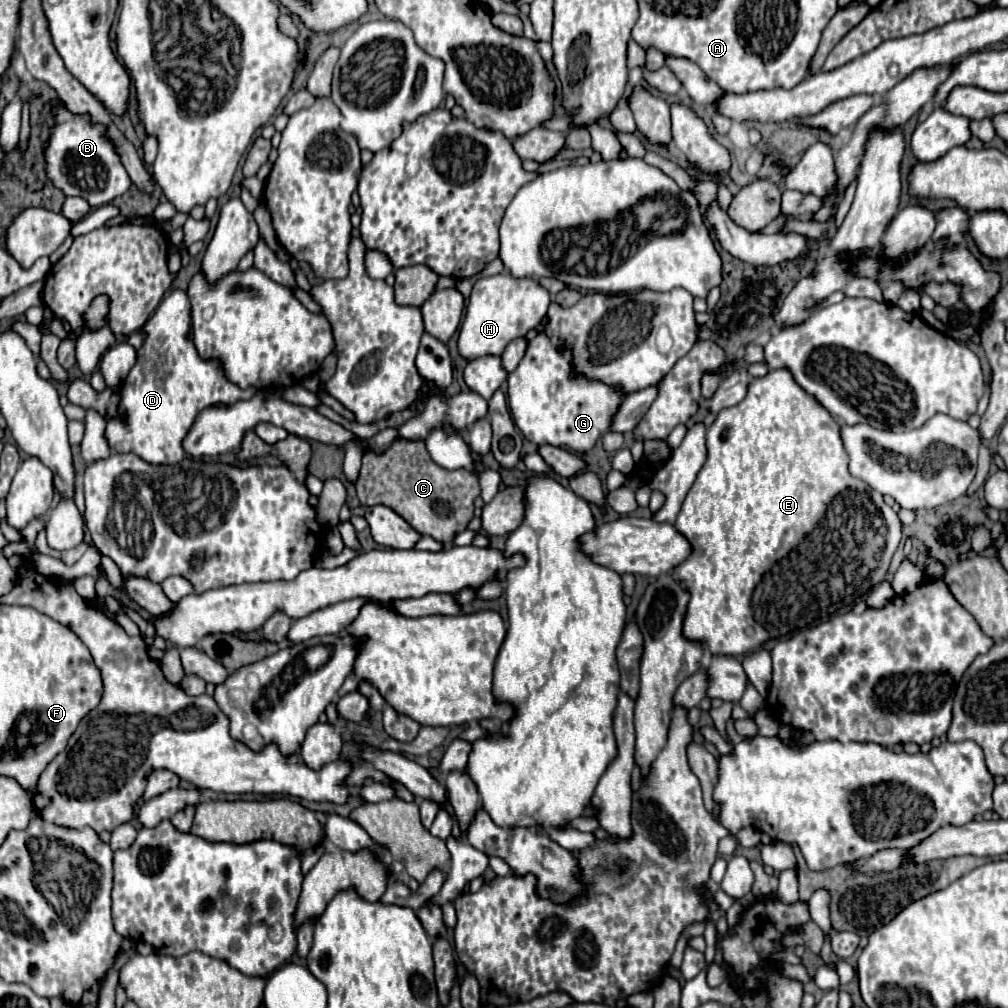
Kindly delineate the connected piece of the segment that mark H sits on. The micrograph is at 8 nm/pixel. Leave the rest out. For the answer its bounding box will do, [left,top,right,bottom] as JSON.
[458,270,548,360]

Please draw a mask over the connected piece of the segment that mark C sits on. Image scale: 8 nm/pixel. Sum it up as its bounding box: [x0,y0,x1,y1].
[354,438,484,544]

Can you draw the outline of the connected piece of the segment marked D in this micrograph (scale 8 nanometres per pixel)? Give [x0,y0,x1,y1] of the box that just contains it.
[106,290,254,464]

